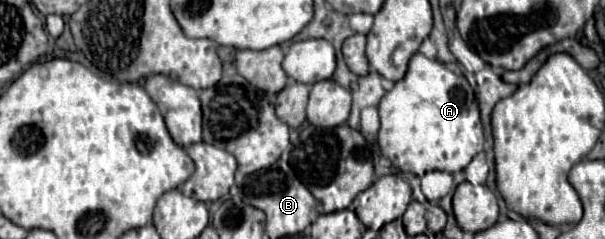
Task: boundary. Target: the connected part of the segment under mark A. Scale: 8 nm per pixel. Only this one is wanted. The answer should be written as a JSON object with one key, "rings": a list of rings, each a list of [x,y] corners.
{"rings":[[[415,53],[401,81],[379,101],[381,129],[377,143],[381,155],[397,169],[422,177],[427,171],[463,171],[483,151],[483,127],[471,85],[449,71],[441,61]]]}

